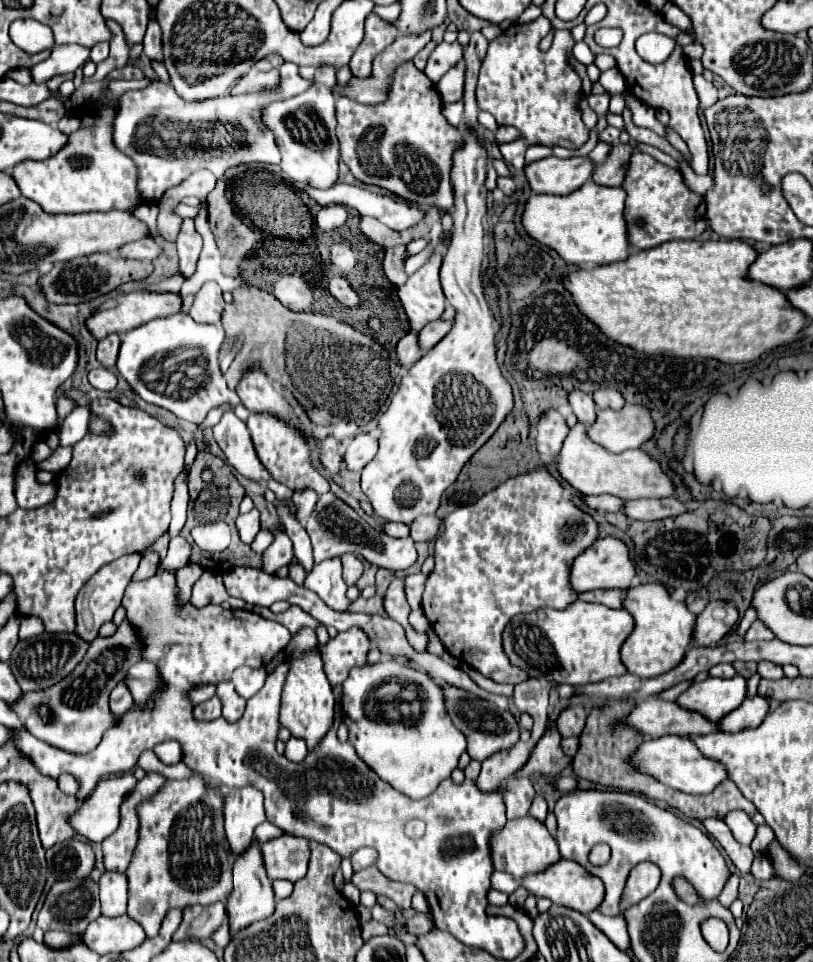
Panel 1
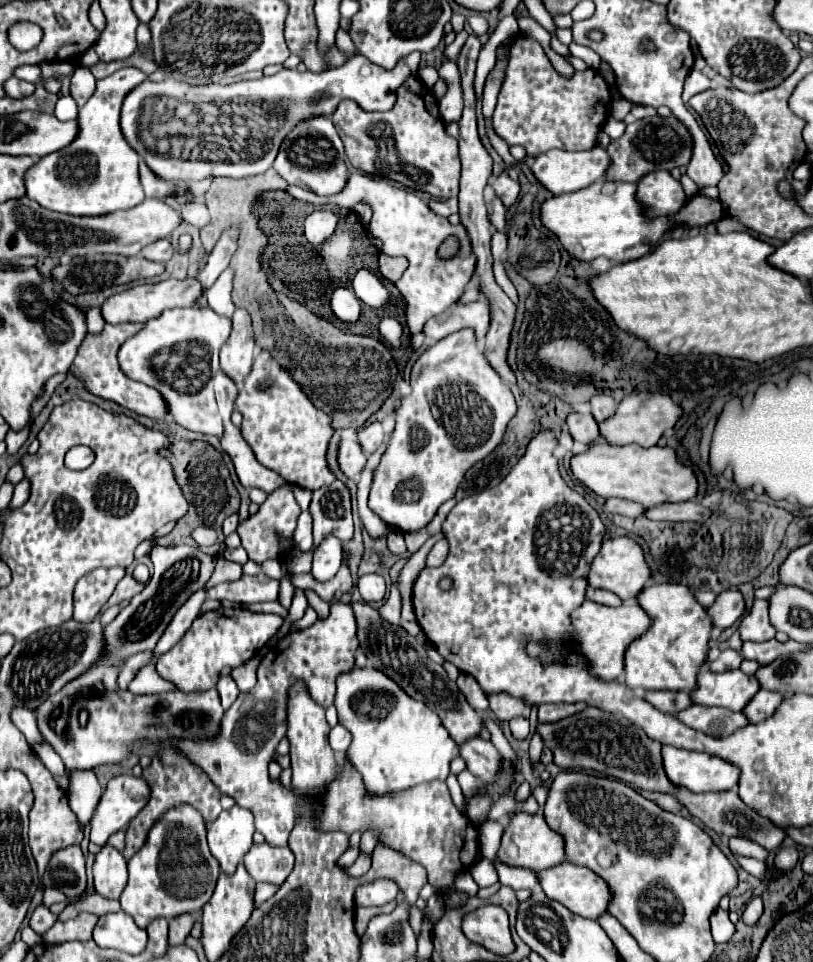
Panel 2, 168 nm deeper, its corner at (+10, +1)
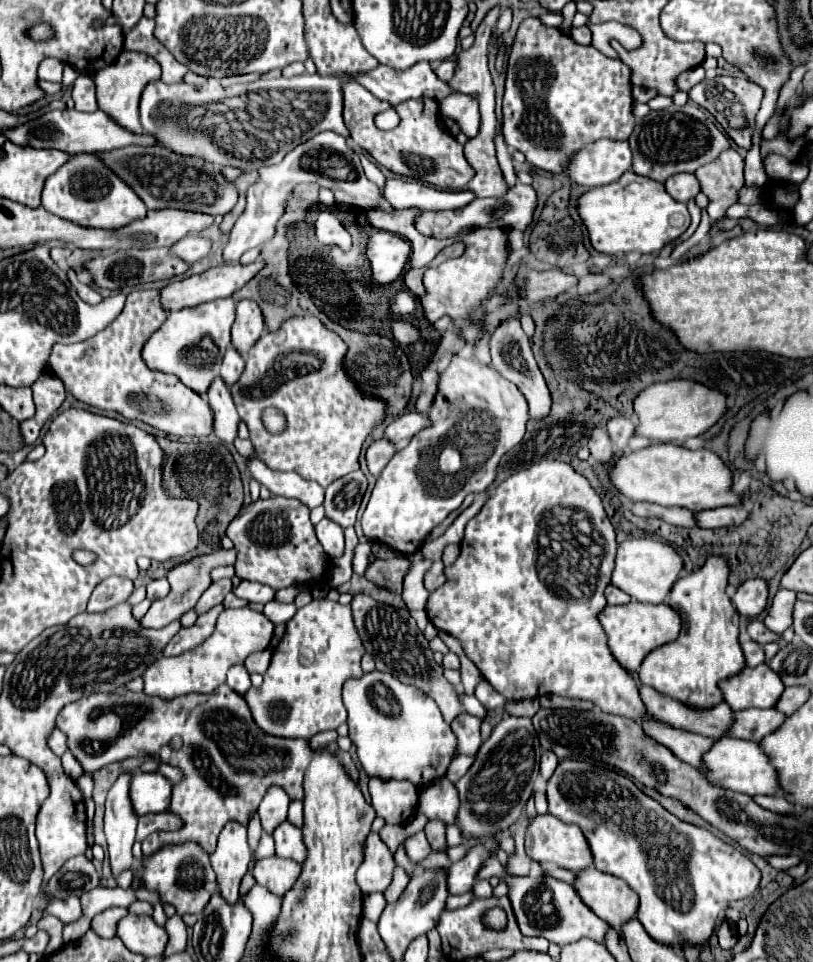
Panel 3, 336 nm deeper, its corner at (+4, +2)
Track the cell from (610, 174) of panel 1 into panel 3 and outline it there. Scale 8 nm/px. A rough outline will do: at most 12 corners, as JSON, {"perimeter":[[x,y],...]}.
{"perimeter":[[695,103],[649,111],[633,171],[659,183],[731,149]]}

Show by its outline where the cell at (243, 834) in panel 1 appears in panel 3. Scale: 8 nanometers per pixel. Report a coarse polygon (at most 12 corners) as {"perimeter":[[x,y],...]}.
{"perimeter":[[227,823],[211,865],[227,903],[237,903],[251,849],[247,829]]}

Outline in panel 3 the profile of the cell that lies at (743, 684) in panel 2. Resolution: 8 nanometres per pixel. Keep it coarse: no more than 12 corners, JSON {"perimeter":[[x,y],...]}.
{"perimeter":[[767,663],[721,683],[733,711],[771,709],[785,691]]}

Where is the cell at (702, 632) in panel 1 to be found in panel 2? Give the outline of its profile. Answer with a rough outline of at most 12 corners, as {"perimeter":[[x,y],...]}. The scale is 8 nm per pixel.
{"perimeter":[[725,590],[707,608],[713,626],[729,628],[745,612],[743,596]]}

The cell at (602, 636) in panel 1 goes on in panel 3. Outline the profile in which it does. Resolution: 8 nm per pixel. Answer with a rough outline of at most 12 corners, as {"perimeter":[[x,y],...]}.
{"perimeter":[[631,601],[599,621],[615,659],[637,671],[681,633],[681,615]]}

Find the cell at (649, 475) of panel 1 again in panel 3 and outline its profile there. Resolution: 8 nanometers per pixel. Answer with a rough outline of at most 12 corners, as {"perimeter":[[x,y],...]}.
{"perimeter":[[659,443],[611,467],[633,499],[691,511],[739,505],[713,451]]}

